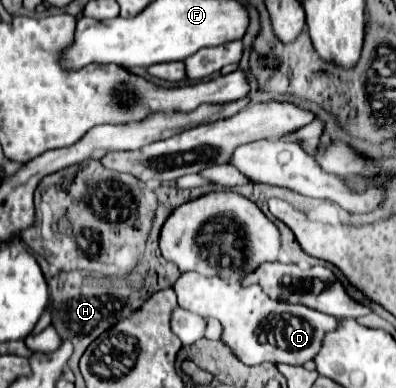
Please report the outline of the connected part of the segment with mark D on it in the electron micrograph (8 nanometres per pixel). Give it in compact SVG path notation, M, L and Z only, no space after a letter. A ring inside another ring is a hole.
M184 273L172 287L178 295L178 305L202 315L216 317L222 323L220 341L244 363L244 365L260 365L264 361L270 363L288 363L288 365L304 365L314 359L314 355L322 347L322 337L336 329L338 321L332 315L324 315L320 311L306 309L304 305L292 305L286 301L270 299L260 285L244 287L240 281L224 281L220 277L202 277L198 273ZM276 317L282 317L282 325L276 325ZM262 319L274 319L270 331L264 333Z

